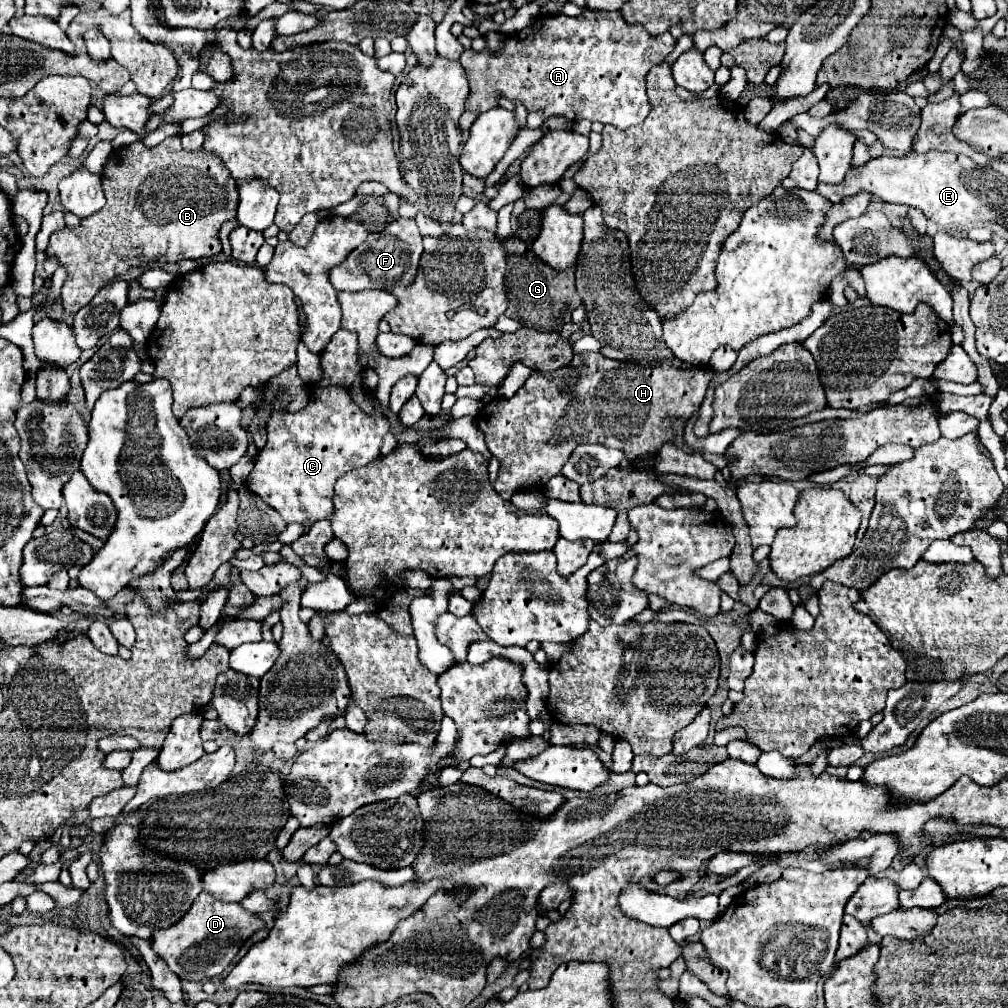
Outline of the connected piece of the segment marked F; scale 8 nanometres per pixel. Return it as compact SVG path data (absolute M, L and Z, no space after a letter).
M401 218L391 222L383 232L373 232L367 236L363 244L359 244L347 258L329 270L329 280L335 290L349 290L349 292L359 292L365 288L387 288L399 280L405 284L413 282L417 264L423 252L421 244L421 232L417 228L417 222L413 218Z

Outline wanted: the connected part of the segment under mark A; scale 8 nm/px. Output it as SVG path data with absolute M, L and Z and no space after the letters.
M587 10L575 18L571 16L547 16L545 22L537 26L527 26L525 30L505 36L501 40L501 48L491 52L489 48L475 52L465 50L459 58L463 68L467 70L469 78L469 96L465 100L465 110L473 114L483 114L495 106L499 106L499 96L511 100L513 104L519 102L531 110L543 110L545 118L563 116L567 120L591 120L611 124L619 130L635 126L643 122L649 114L649 102L645 92L645 74L651 66L659 64L661 60L671 54L675 48L675 40L671 34L651 36L639 24L627 24L621 12L607 12L607 10Z

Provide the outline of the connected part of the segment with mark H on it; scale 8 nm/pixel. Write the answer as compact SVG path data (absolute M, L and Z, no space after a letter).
M599 352L575 354L567 366L555 372L531 372L527 384L523 384L513 398L493 398L477 414L477 426L485 434L487 448L501 464L495 490L501 494L501 498L509 500L511 494L521 488L541 488L549 478L561 474L561 468L579 444L603 444L609 448L617 448L625 452L631 462L637 456L659 452L659 448L667 440L675 440L675 444L687 452L683 440L677 440L673 436L671 422L675 418L687 420L701 406L713 374L715 372L711 368L691 366L687 362L679 362L677 358L665 360L655 368L643 368L605 358Z

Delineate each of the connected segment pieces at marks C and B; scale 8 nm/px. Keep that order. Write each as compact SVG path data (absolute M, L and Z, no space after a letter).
M339 330L327 348L321 352L321 370L323 376L317 384L311 386L309 402L299 412L273 412L267 420L267 444L255 456L255 468L247 478L247 488L273 506L287 524L291 522L317 522L333 512L333 484L339 476L349 470L367 466L381 456L383 436L389 432L387 416L381 412L379 404L373 400L369 390L363 386L365 368L359 362L359 342L355 332Z
M179 136L165 138L153 150L147 150L143 142L117 148L103 170L103 192L107 204L93 216L81 220L81 226L71 230L63 228L51 234L47 256L59 256L59 262L67 268L67 280L63 284L63 305L67 312L77 313L87 305L108 282L123 276L131 266L153 264L153 262L177 262L181 258L209 258L221 252L217 230L229 218L235 218L237 210L237 186L229 172L223 168L217 156L205 154L203 150L187 152L181 148Z

